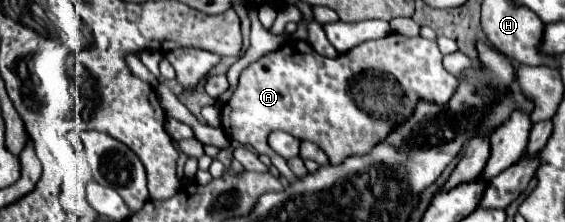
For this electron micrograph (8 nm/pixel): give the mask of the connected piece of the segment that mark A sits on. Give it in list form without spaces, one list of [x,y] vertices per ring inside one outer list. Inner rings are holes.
[[[389,33],[383,37],[383,41],[361,43],[337,59],[319,55],[307,41],[287,39],[277,51],[263,55],[241,73],[235,93],[221,107],[221,125],[227,137],[239,141],[241,145],[253,147],[259,155],[268,155],[280,175],[291,183],[297,180],[297,176],[287,161],[269,146],[267,139],[271,131],[281,129],[301,141],[313,141],[327,153],[331,165],[339,165],[351,155],[369,153],[375,143],[389,137],[395,125],[401,125],[407,117],[411,117],[411,113],[415,113],[415,105],[419,105],[419,101],[447,105],[447,101],[455,95],[459,81],[445,71],[441,61],[443,55],[437,47],[437,41],[403,37],[399,33]]]

